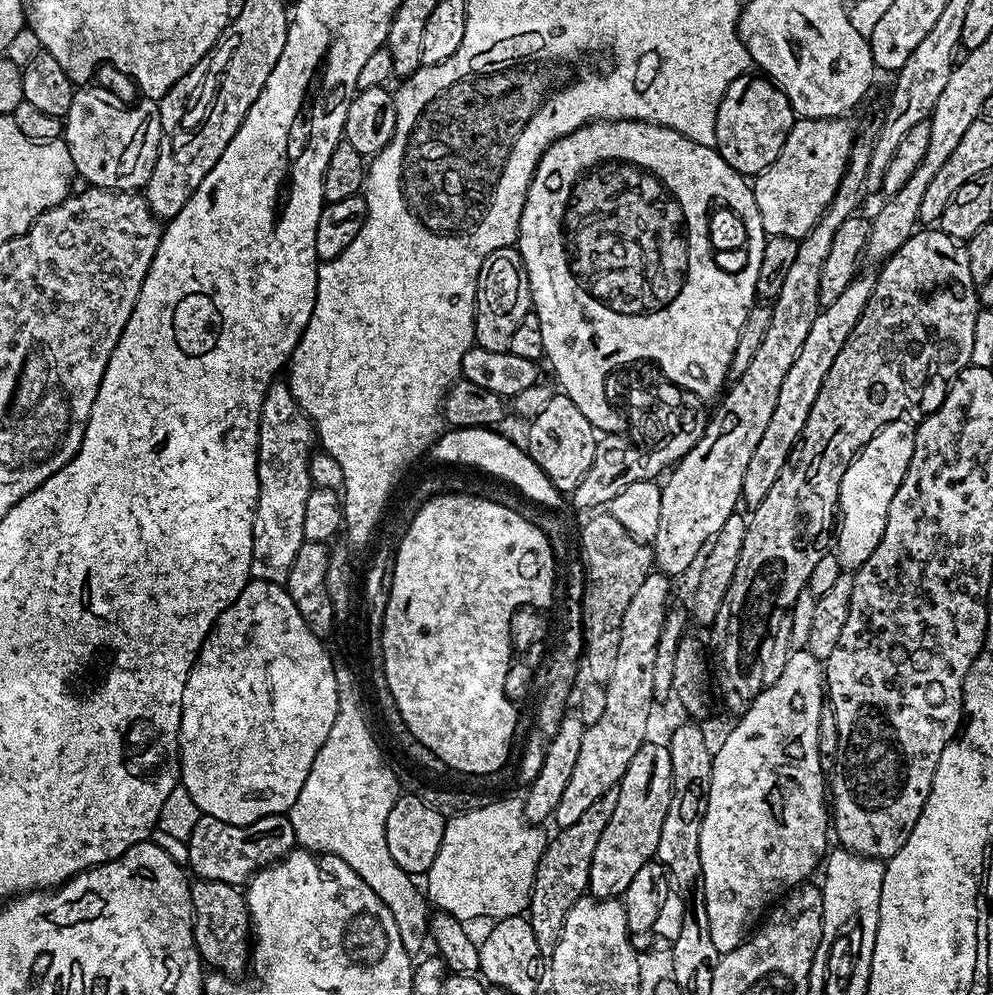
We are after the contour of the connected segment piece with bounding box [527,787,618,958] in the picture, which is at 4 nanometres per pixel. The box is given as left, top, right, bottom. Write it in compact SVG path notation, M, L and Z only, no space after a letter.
M618 787L606 790L598 802L594 802L582 818L574 822L574 826L559 829L553 835L538 862L536 877L532 883L532 901L528 904L528 921L534 930L534 939L538 941L541 957L550 958L554 954L554 946L558 946L558 938L562 938L562 926L566 926L566 914L570 914L570 906L578 902L588 892L590 878L590 862L594 858L594 849L598 847L598 838L602 838L602 830L610 823L614 814L614 805L618 802Z

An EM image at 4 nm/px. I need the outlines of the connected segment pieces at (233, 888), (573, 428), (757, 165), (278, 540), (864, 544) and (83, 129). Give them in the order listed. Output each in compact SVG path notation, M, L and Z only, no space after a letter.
M197 879L192 890L192 929L200 959L209 969L243 977L250 964L250 921L245 893L237 885Z
M553 394L550 402L546 402L546 410L542 414L531 417L528 428L528 444L526 451L530 458L541 467L542 473L553 483L560 493L571 494L586 478L586 470L590 470L590 462L594 462L594 450L598 433L590 422L582 415L582 410L570 402L563 394Z
M745 74L730 82L730 90L726 90L718 106L716 123L716 151L746 178L755 178L778 158L794 123L794 113L783 90L763 74L752 75Z
M272 383L264 395L260 449L256 452L260 493L254 518L252 576L257 580L287 585L294 558L298 558L298 550L306 542L302 518L306 518L306 498L314 490L312 447L315 449L317 444L316 429L290 394L287 383Z
M910 420L890 422L862 446L862 450L846 466L846 474L842 474L840 483L840 529L836 532L836 548L834 555L838 558L841 569L855 570L861 568L878 550L878 542L882 542L882 534L886 530L886 518L890 514L890 502L894 502L894 494L898 494L898 486L902 486L902 478L906 478L906 470L910 466L910 458L914 458L914 438L916 424Z
M80 86L72 93L70 110L63 117L63 141L74 158L76 175L85 185L94 188L110 188L114 192L135 192L143 189L154 170L154 162L160 149L160 105L155 100L141 99L140 104L127 108L118 97L104 88Z

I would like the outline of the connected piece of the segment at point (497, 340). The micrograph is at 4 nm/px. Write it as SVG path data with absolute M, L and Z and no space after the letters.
M513 246L494 250L494 254L486 258L476 280L476 344L486 350L507 352L518 322L522 322L522 318L526 318L531 311L530 282L520 260L519 248Z

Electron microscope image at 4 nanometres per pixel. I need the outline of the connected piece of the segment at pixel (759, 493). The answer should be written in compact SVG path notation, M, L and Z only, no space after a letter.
M856 275L838 299L823 305L814 318L814 326L810 326L806 342L802 342L802 350L798 350L798 358L794 358L790 371L782 381L782 390L778 390L778 406L774 406L770 423L746 466L746 474L742 478L742 500L745 505L748 503L749 509L759 506L762 498L770 494L770 486L778 482L778 474L782 474L782 466L786 466L786 458L790 458L806 426L806 418L810 418L810 406L814 406L814 398L818 398L818 390L822 390L822 382L826 382L826 374L830 366L834 366L834 358L838 358L846 338L854 334L854 326L858 326L858 318L862 310L866 310L866 302L870 302L875 285L875 275Z

